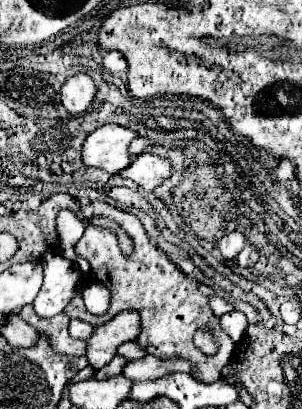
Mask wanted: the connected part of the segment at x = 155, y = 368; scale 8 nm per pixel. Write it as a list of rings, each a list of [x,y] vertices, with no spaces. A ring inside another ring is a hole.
[[[144,356],[140,360],[130,360],[124,366],[122,376],[128,376],[128,380],[132,380],[132,382],[140,382],[140,380],[162,378],[168,372],[190,372],[190,364],[186,360],[166,360],[166,362],[162,362],[156,356]]]

